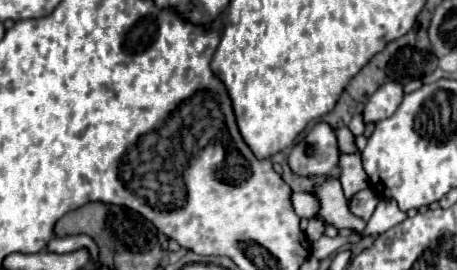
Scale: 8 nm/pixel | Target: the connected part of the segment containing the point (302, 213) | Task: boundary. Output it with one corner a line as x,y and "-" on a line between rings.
292,192
290,196
292,200
292,206
296,210
296,214
300,218
312,218
312,216
318,216
318,202
312,194
308,192

